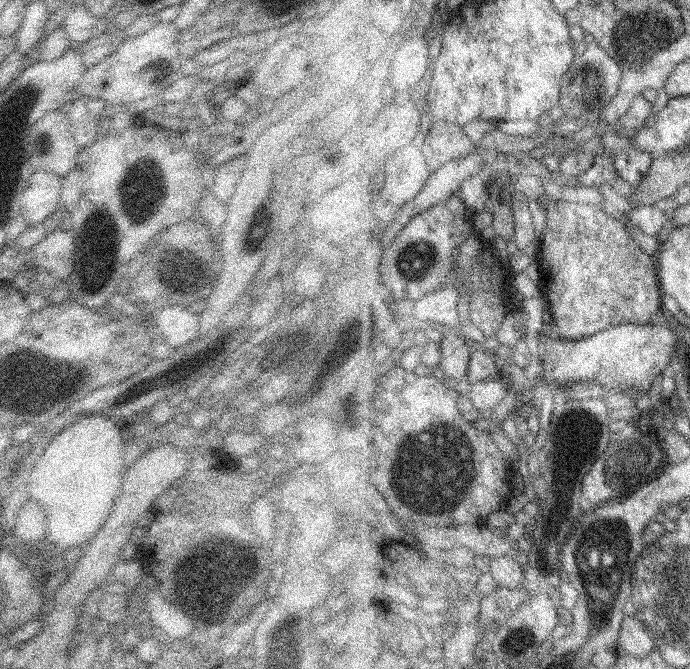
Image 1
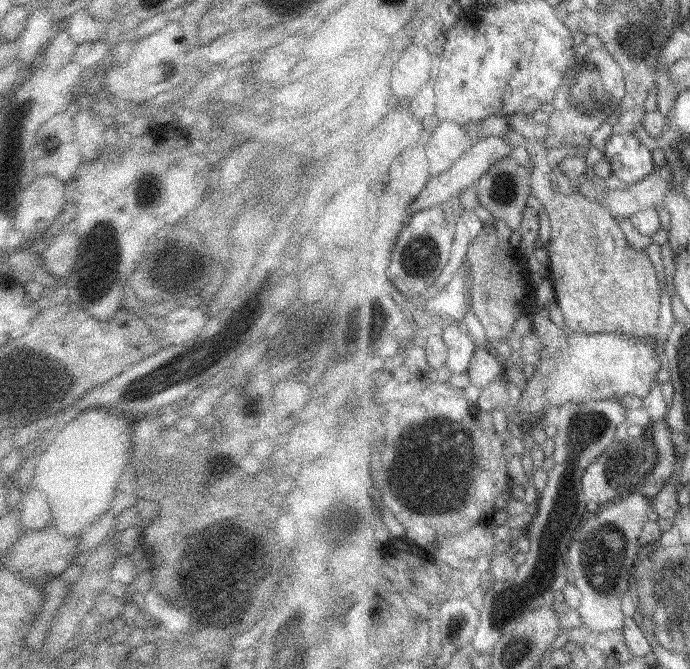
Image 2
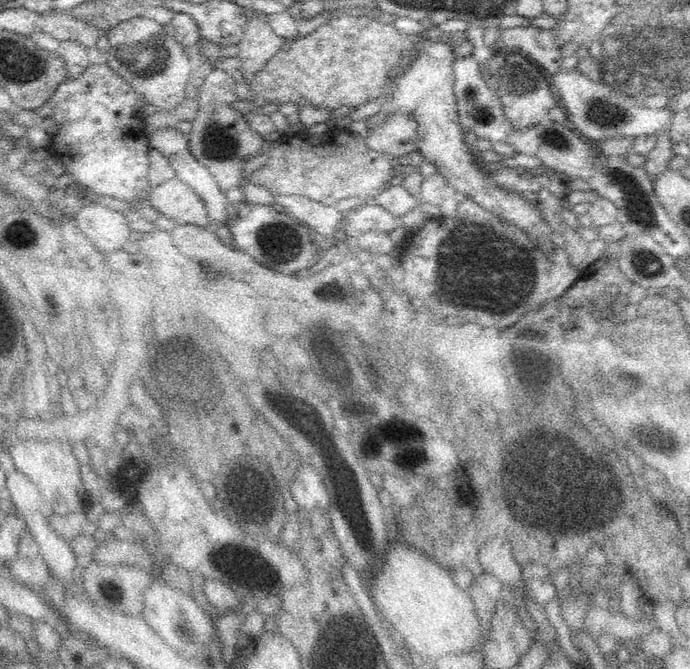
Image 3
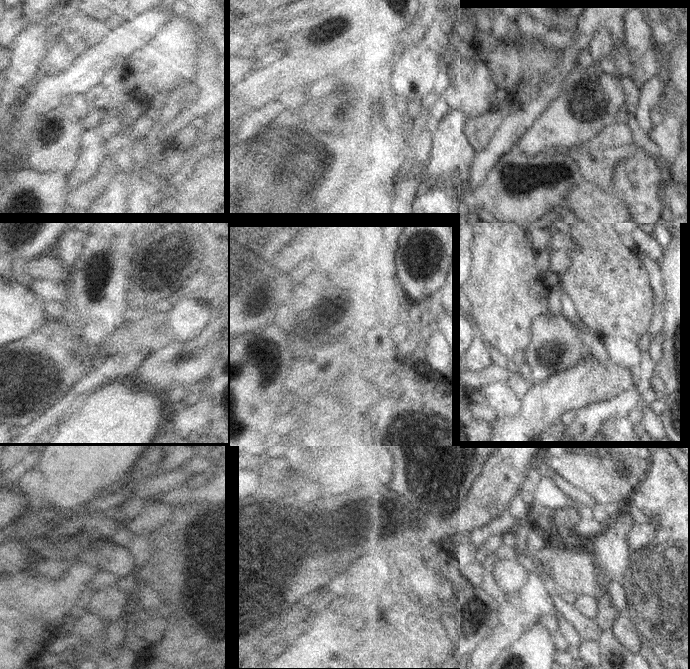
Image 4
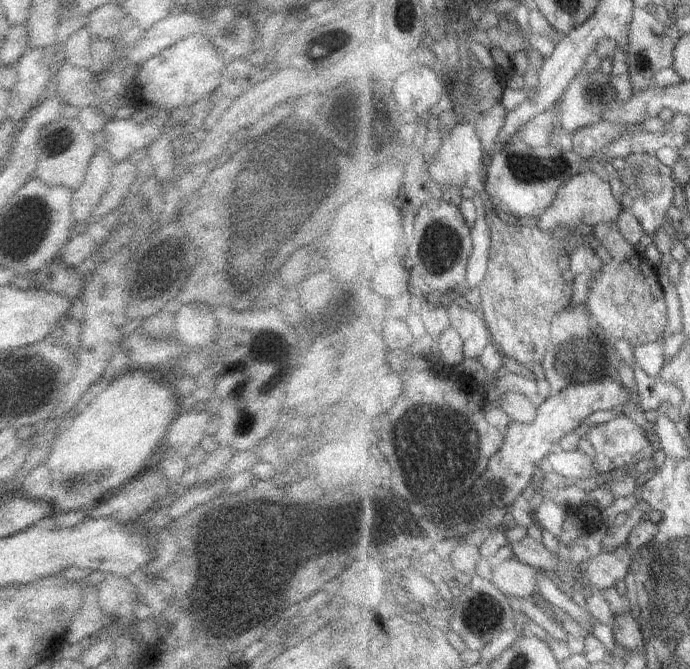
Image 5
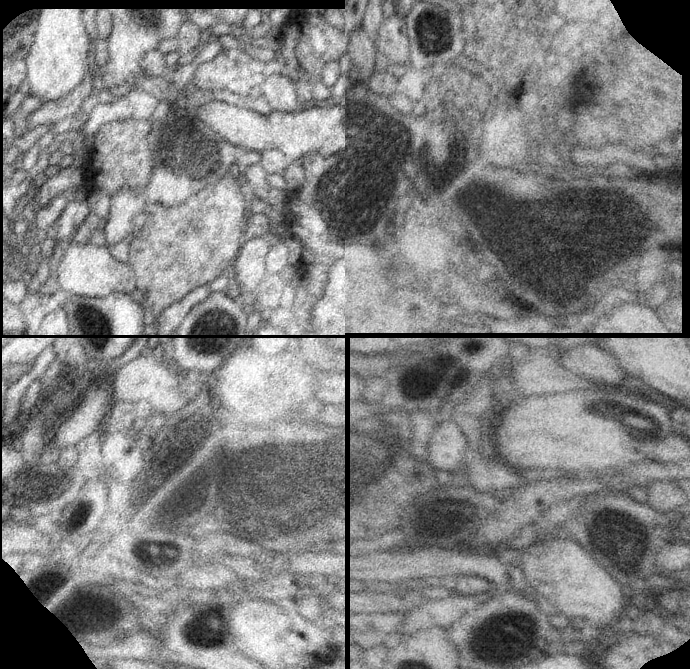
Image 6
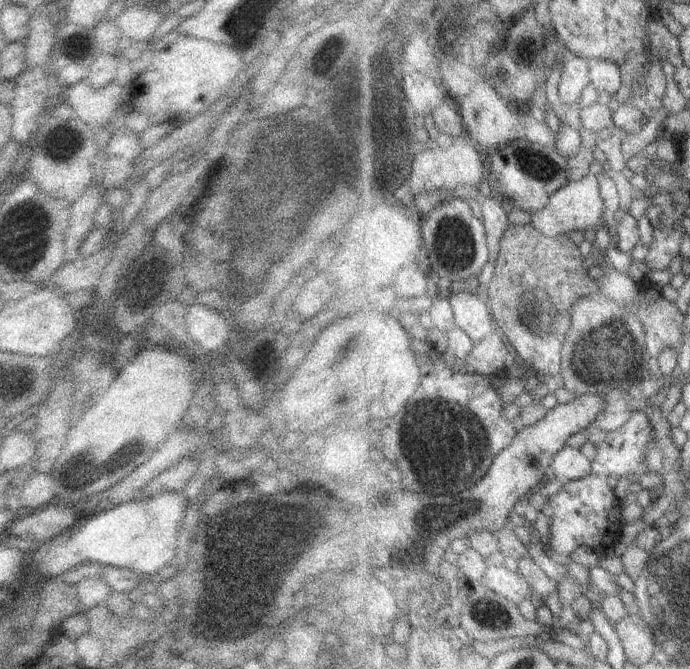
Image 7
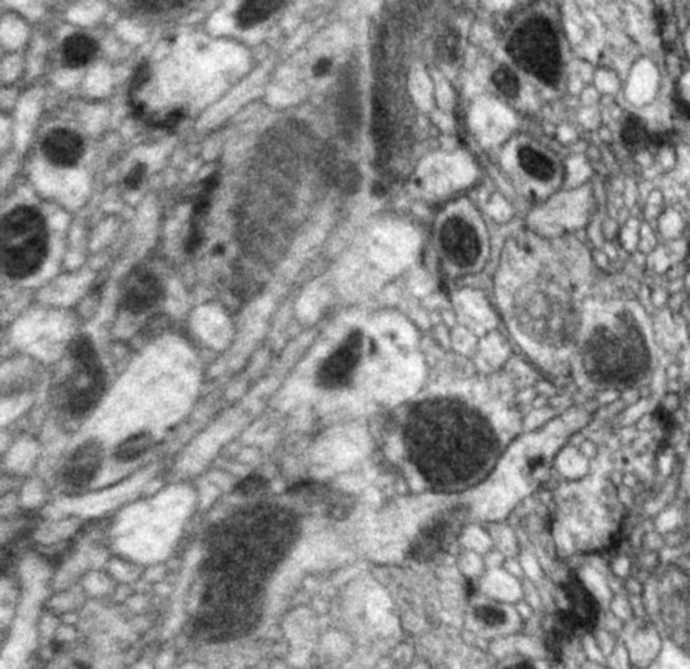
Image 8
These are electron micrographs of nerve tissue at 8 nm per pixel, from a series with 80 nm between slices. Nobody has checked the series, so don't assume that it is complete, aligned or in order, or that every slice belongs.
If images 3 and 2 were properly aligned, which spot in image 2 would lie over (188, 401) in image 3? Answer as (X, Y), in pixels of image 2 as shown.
(254, 190)

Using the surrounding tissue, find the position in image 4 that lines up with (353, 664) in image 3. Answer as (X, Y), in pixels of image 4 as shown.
(19, 391)

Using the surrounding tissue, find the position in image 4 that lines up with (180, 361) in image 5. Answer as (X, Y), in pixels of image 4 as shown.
(178, 358)

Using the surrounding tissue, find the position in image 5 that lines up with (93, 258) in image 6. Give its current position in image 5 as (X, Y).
(585, 215)

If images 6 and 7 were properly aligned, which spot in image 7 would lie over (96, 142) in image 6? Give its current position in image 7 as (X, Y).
(665, 299)

